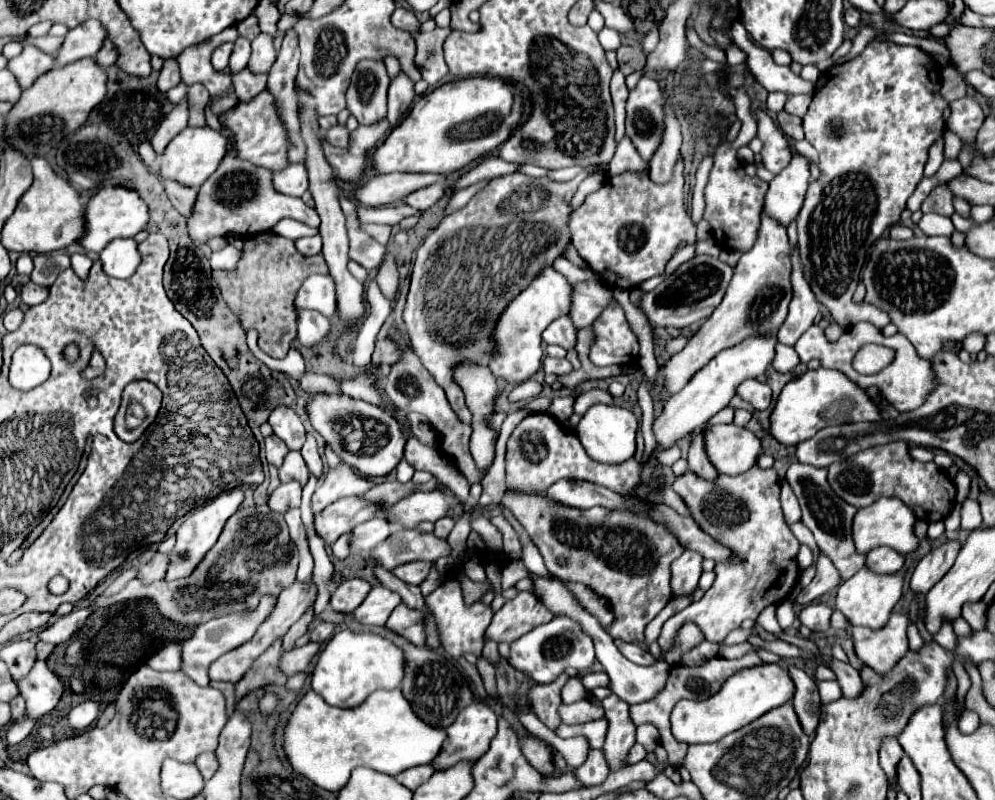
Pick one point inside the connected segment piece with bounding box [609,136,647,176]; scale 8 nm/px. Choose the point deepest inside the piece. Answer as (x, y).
(626, 157)

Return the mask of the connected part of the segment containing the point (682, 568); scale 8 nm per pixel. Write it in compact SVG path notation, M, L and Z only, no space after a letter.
M685 550L673 564L671 564L671 600L665 604L665 608L661 610L661 614L657 614L657 618L653 618L653 622L649 622L649 626L645 626L645 644L651 644L657 640L663 622L673 616L677 610L683 610L685 606L689 606L691 594L697 590L697 582L703 574L703 556L693 552L693 550Z

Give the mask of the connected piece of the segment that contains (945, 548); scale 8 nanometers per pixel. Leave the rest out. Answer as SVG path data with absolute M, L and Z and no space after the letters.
M947 542L921 558L911 578L911 590L915 596L925 596L949 572L959 548L959 542Z

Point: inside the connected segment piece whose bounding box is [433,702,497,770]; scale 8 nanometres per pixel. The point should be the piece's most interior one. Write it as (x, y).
(468, 737)

